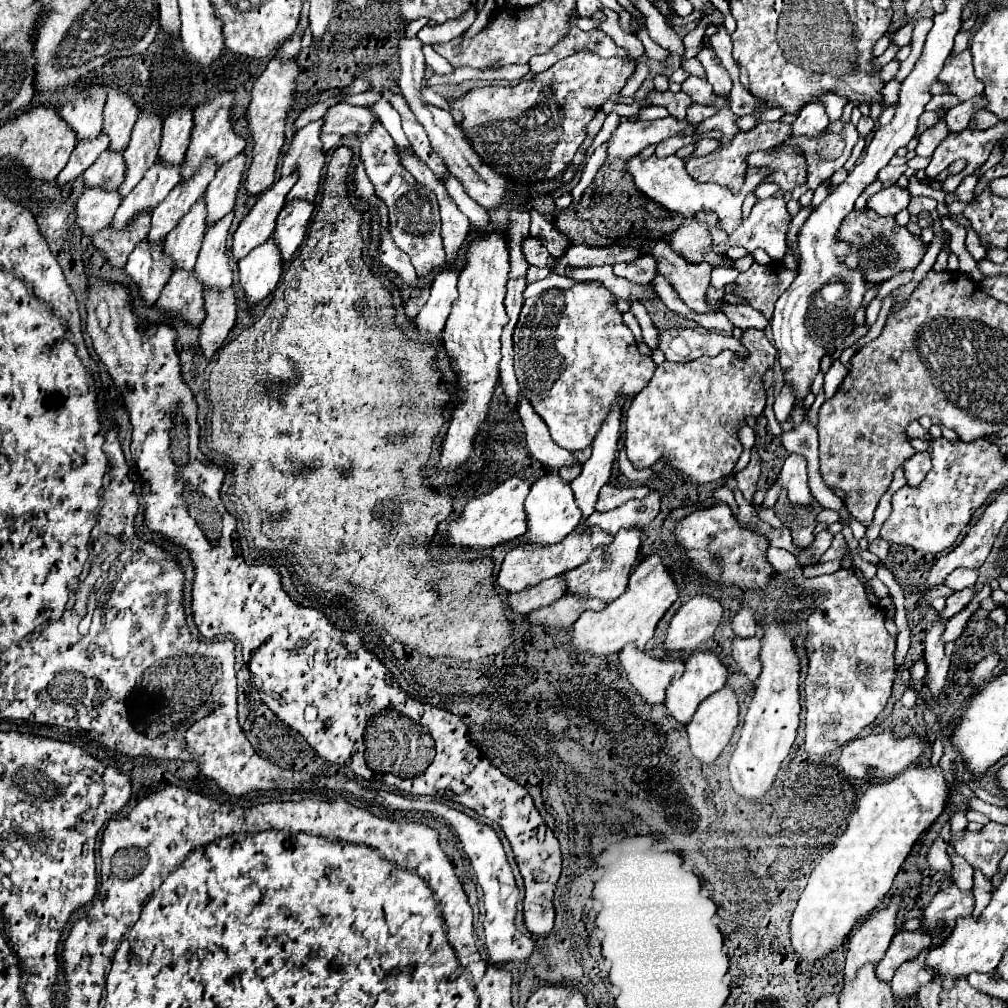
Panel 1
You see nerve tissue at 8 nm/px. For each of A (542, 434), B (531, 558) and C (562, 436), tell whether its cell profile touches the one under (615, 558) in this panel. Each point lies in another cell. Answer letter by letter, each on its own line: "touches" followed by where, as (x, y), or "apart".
A: apart
B: touches (589, 555)
C: apart

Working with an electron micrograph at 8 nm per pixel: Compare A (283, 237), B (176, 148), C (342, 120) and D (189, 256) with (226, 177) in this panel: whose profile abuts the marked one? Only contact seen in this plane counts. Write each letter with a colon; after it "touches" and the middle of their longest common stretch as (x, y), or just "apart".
A: apart
B: apart
C: apart
D: touches (206, 211)

